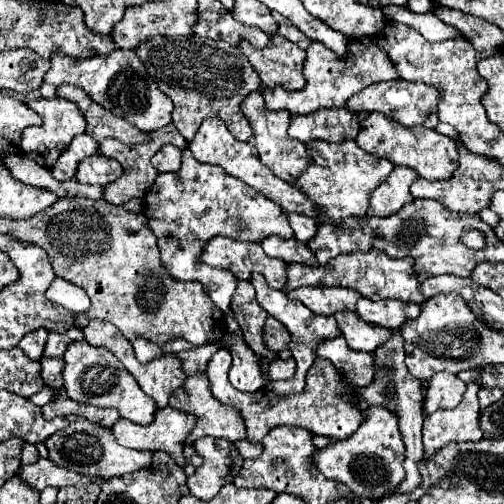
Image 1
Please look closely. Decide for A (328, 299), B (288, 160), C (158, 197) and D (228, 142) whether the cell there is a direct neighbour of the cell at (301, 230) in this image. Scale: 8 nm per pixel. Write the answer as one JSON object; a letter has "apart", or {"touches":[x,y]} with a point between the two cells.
{"A":"apart","B":"apart","C":{"touches":[289,225]},"D":{"touches":[302,214]}}

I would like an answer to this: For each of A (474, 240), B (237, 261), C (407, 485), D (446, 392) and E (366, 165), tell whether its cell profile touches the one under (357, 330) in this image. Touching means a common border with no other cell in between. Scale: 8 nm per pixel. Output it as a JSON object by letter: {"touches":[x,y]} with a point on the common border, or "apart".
{"A":"apart","B":"apart","C":{"touches":[382,342]},"D":"apart","E":"apart"}

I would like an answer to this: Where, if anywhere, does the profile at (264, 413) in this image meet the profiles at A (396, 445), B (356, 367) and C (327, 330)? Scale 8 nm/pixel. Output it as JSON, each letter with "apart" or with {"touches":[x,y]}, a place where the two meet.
{"A":{"touches":[355,429]},"B":{"touches":[335,368]},"C":{"touches":[293,393]}}

